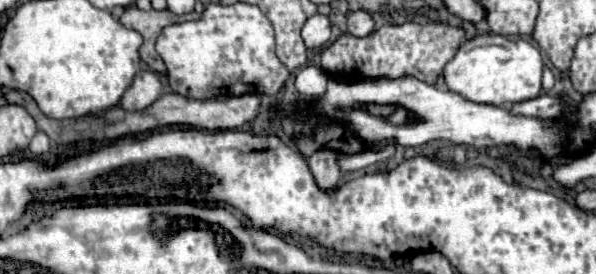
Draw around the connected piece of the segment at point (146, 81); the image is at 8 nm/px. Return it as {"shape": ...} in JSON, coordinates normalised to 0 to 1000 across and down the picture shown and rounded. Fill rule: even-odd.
{"shape":[[[237,255],[237,270],[227,277],[220,314],[210,328],[203,387],[210,401],[240,401],[253,387],[267,350],[270,350],[270,299],[263,270],[253,255]]]}

